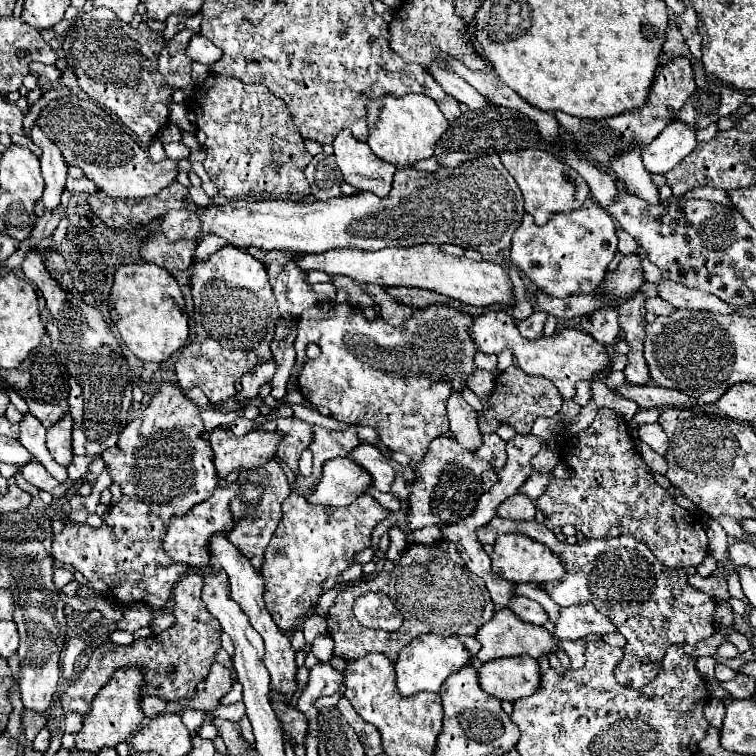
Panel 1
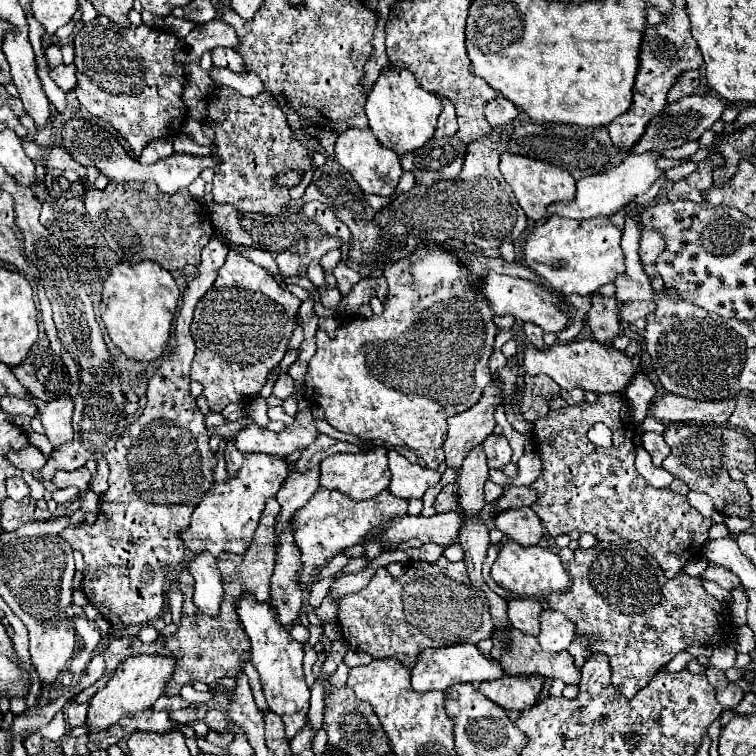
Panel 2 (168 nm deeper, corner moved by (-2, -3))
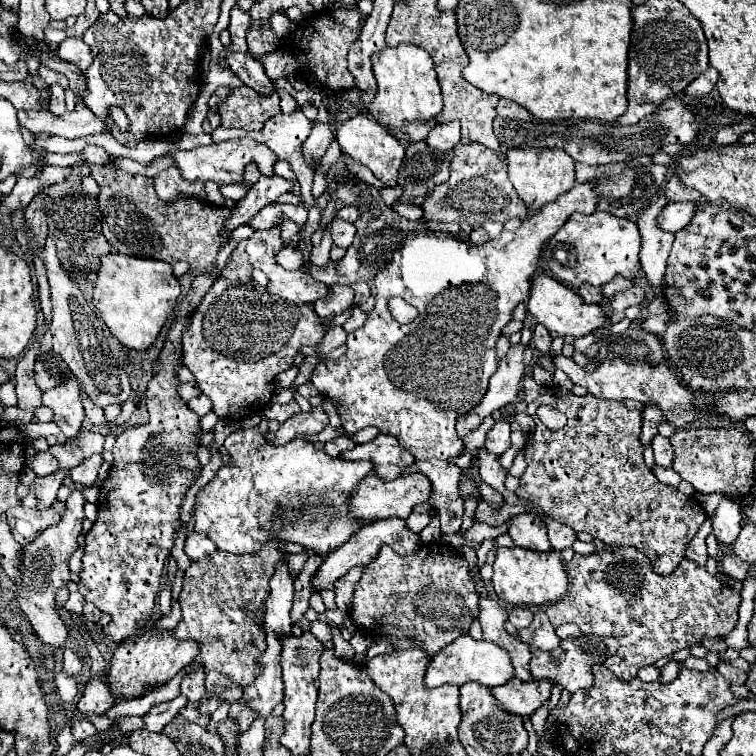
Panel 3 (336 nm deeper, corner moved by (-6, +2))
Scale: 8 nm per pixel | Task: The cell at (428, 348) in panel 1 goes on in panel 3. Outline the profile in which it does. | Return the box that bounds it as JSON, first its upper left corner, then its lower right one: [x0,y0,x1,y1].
[312,181,602,461]

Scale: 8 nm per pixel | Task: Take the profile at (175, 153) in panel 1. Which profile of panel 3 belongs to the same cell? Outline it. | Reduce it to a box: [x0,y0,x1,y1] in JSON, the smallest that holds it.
[214,107,320,275]

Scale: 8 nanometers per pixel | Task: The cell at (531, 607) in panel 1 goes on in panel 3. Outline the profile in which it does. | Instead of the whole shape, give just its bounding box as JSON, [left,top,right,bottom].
[508,607,532,629]

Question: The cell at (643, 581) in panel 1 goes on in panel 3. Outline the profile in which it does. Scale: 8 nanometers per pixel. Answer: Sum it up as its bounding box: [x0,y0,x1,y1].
[546,545,740,681]

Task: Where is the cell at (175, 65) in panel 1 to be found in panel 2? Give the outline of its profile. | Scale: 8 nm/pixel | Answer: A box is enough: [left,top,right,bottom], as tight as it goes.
[176,20,240,64]

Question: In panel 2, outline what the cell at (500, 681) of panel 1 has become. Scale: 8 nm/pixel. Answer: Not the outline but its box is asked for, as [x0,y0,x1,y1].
[478,674,544,712]

